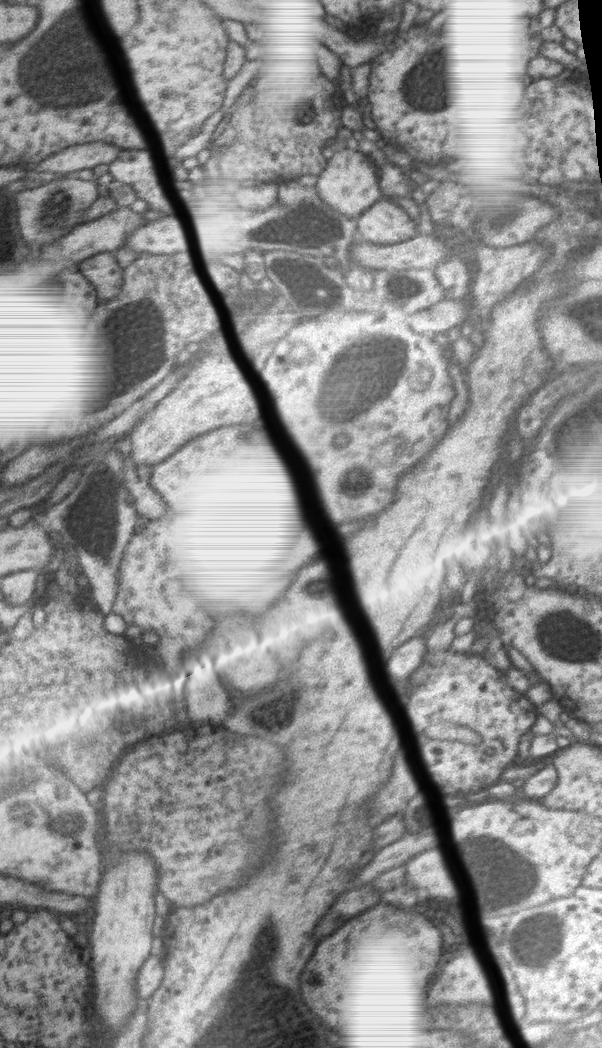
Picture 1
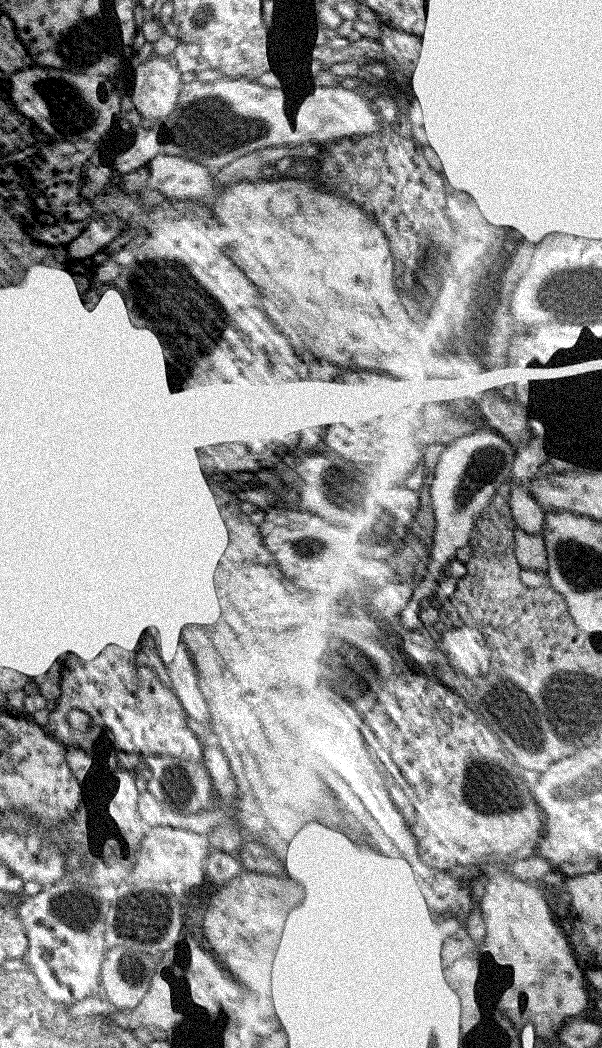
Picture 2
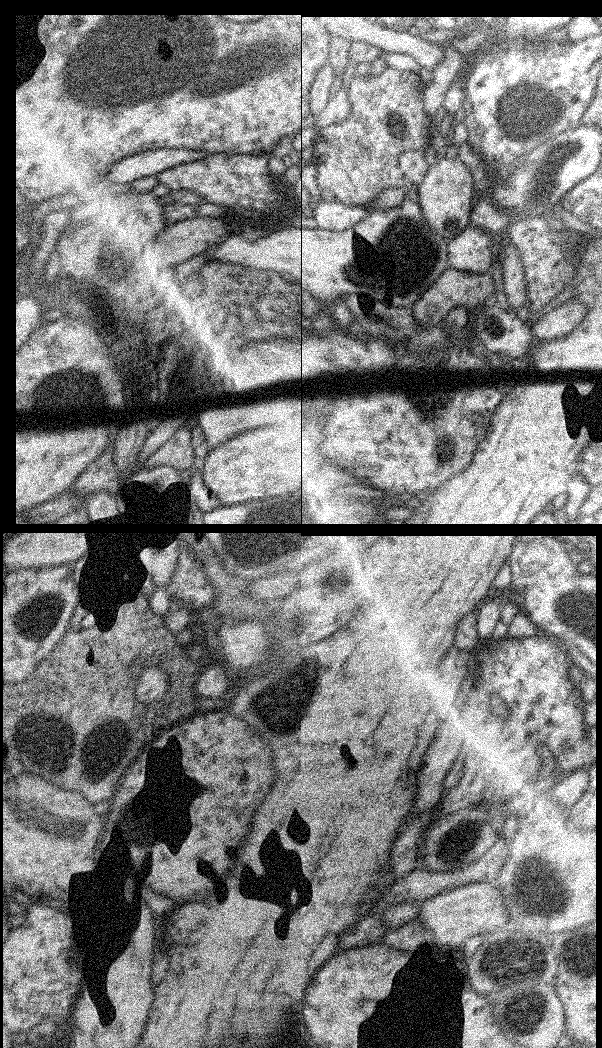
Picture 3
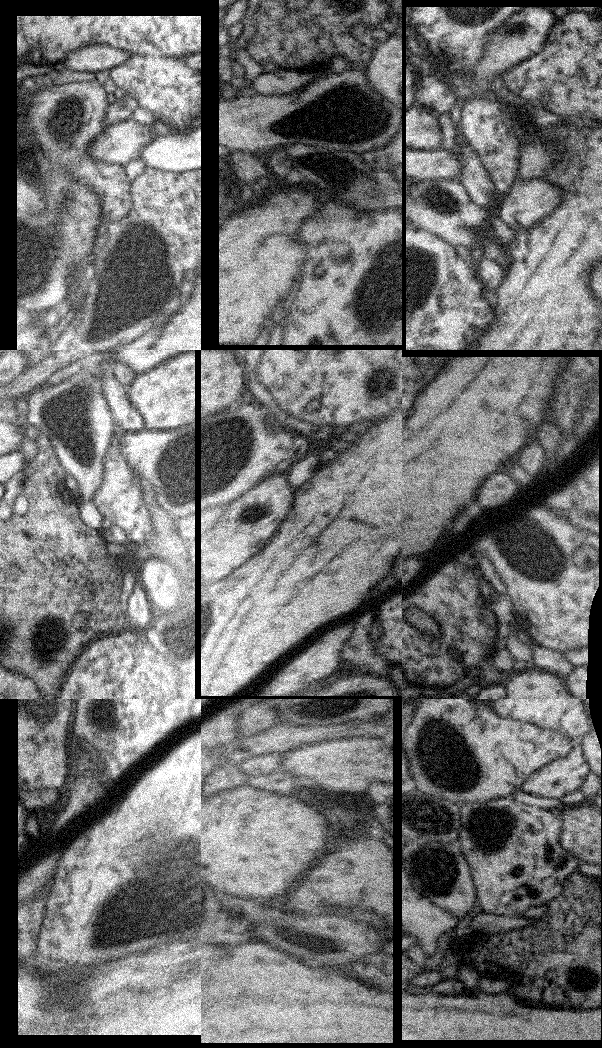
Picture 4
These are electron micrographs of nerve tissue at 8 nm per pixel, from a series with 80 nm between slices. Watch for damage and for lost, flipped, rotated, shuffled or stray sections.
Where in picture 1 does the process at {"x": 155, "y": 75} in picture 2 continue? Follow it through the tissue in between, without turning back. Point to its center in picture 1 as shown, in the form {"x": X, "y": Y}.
{"x": 350, "y": 185}

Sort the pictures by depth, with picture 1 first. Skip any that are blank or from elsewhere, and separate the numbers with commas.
1, 4, 3, 2

